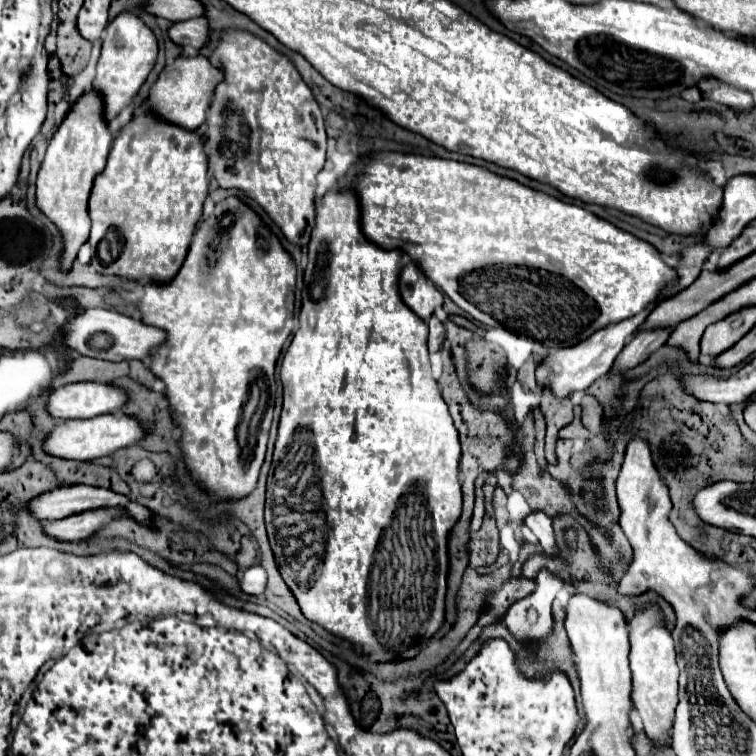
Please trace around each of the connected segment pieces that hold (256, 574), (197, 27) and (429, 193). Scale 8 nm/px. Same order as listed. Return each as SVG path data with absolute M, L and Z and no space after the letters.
M251 566L239 576L239 588L243 594L249 596L261 596L267 584L267 574L261 570L261 566Z
M203 16L171 24L171 28L167 30L169 38L177 46L193 46L195 50L199 50L207 42L207 32L209 32L209 28L207 28L207 20Z
M373 152L369 156L369 160L361 160L355 166L351 166L351 170L347 170L347 174L343 174L337 180L337 186L339 188L351 188L353 192L357 192L357 200L361 202L361 228L365 230L365 238L369 238L371 242L379 242L379 246L385 248L385 250L397 248L403 254L407 254L439 290L443 290L459 308L463 308L473 318L475 318L475 308L479 308L481 312L493 316L499 324L503 324L503 328L507 328L507 330L511 328L511 332L515 332L519 336L533 338L533 340L541 342L547 348L573 346L573 344L589 338L599 328L605 328L611 322L621 322L625 318L631 318L631 316L639 314L649 304L659 300L661 290L665 286L669 286L669 282L677 280L677 274L673 272L673 268L667 266L659 258L659 252L651 244L635 238L629 232L623 232L623 230L615 228L613 224L597 218L595 214L587 212L587 210L583 210L575 204L567 204L567 202L557 200L553 196L547 196L543 192L531 190L531 188L521 186L519 182L515 182L511 178L493 174L493 172L489 172L485 168L479 168L479 166L461 164L461 162L455 162L455 160L443 160L443 158L437 158L437 156Z

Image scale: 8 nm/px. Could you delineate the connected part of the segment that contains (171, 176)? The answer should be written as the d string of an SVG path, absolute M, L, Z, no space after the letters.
M141 114L137 120L129 122L119 138L115 138L111 152L109 152L109 160L105 170L97 176L95 186L91 190L91 198L89 198L89 216L91 216L91 236L89 236L89 244L93 248L93 258L101 264L105 274L115 274L115 276L123 276L123 278L133 278L133 280L141 280L141 278L149 278L153 282L171 282L171 276L177 274L177 270L181 268L181 262L185 260L185 254L189 250L189 242L191 236L195 232L195 224L201 218L201 210L203 210L203 202L207 198L207 188L209 188L209 178L207 178L207 156L203 150L203 138L197 136L197 132L189 132L183 130L179 126L167 124L159 118L155 118L153 114Z

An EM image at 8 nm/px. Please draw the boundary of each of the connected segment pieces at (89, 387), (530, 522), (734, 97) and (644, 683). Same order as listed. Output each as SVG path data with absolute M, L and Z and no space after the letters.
M77 382L53 388L45 408L53 418L93 418L121 408L125 400L127 394L109 384Z
M531 512L527 516L525 524L537 536L537 540L543 546L547 556L557 556L559 554L557 540L555 540L555 530L553 530L553 520L549 516L545 516L543 512Z
M701 80L697 82L697 88L701 90L703 98L731 106L731 108L751 108L753 98L745 90L737 90L737 86L729 86L727 82L717 82L717 80Z
M653 606L637 612L631 626L631 672L633 672L633 704L643 720L643 730L655 748L671 746L673 714L679 702L677 696L677 678L679 668L675 664L675 646L671 632L661 622L661 612Z

